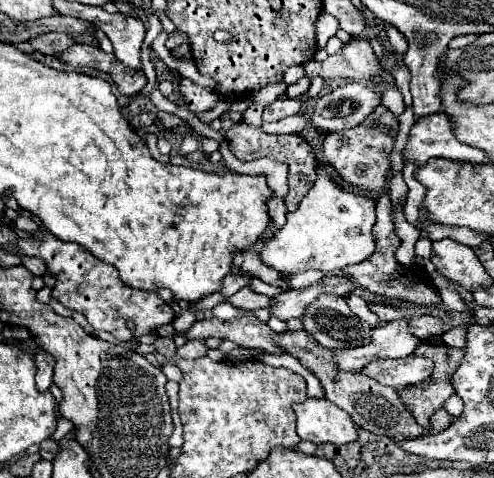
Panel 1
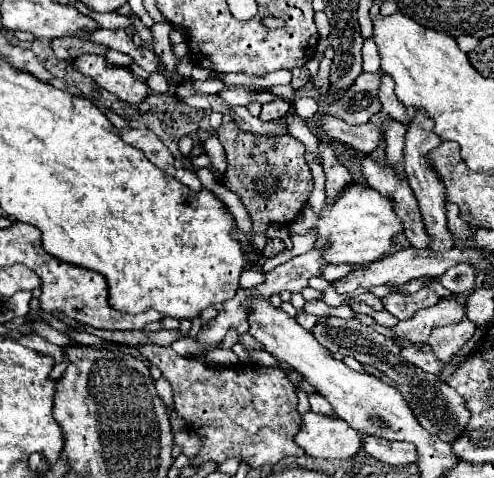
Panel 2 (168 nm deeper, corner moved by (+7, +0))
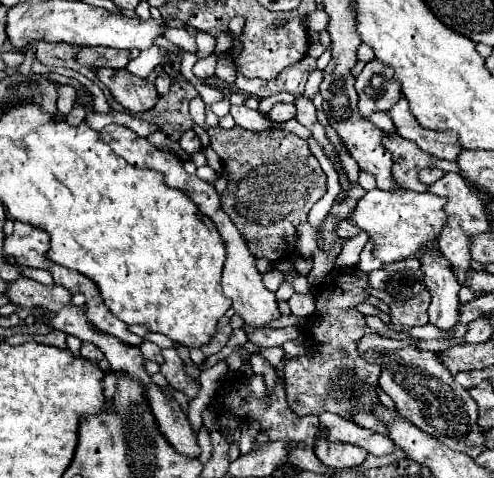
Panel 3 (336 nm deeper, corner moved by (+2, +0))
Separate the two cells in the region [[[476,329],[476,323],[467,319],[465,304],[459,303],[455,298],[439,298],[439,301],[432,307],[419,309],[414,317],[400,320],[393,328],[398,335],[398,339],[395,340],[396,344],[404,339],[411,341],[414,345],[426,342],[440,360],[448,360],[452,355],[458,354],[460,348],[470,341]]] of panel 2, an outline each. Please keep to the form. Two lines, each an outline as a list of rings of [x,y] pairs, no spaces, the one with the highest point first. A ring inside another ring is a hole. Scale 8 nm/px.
[[[439,298],[432,307],[419,309],[411,319],[398,322],[393,328],[398,335],[395,342],[399,344],[400,340],[405,339],[414,345],[421,345],[427,342],[435,327],[458,323],[464,318],[467,318],[465,304],[455,298]]]
[[[464,318],[458,323],[435,327],[426,343],[440,360],[448,360],[470,341],[476,329],[476,323]]]

